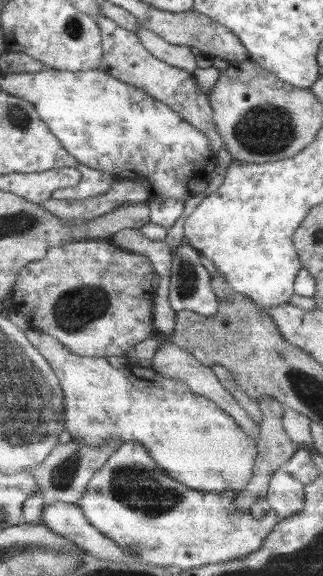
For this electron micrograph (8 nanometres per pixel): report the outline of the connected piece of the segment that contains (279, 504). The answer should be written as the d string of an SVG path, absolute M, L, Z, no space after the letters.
M281 468L272 474L266 498L280 521L285 521L303 511L304 492L305 481L291 477Z

